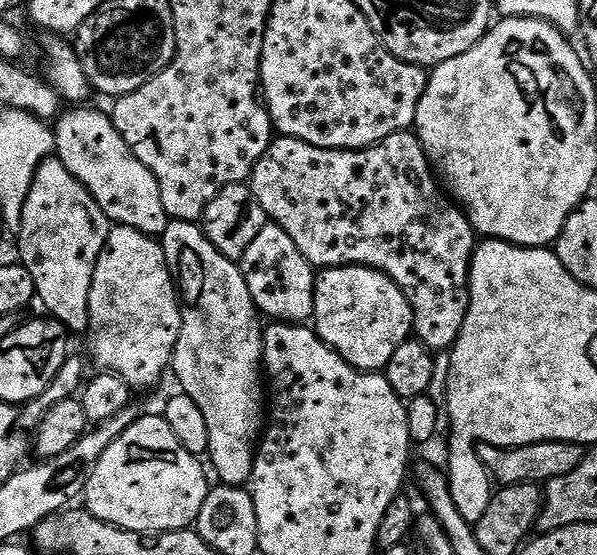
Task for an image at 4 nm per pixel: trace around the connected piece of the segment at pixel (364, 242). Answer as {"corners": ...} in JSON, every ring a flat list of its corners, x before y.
{"corners":[[414,132,394,133,389,135,389,139,370,145,368,149,322,149,292,137,280,136,272,140,265,155,261,155,261,159,250,175,249,184,257,203,265,207,268,218,286,231,289,239,297,243,297,251,301,251,301,255,305,255,305,259,316,270,332,269,338,265,367,265,371,269,389,275,389,279,393,279,393,283,397,283,397,287,401,287,401,291,405,291,409,299,415,320,413,333,418,340,422,341,424,347,432,351,447,351,454,346,455,340,461,335,465,315,471,306,471,257,475,254,477,234,469,223,466,213,441,188,427,159,427,152,423,150,423,145]]}

